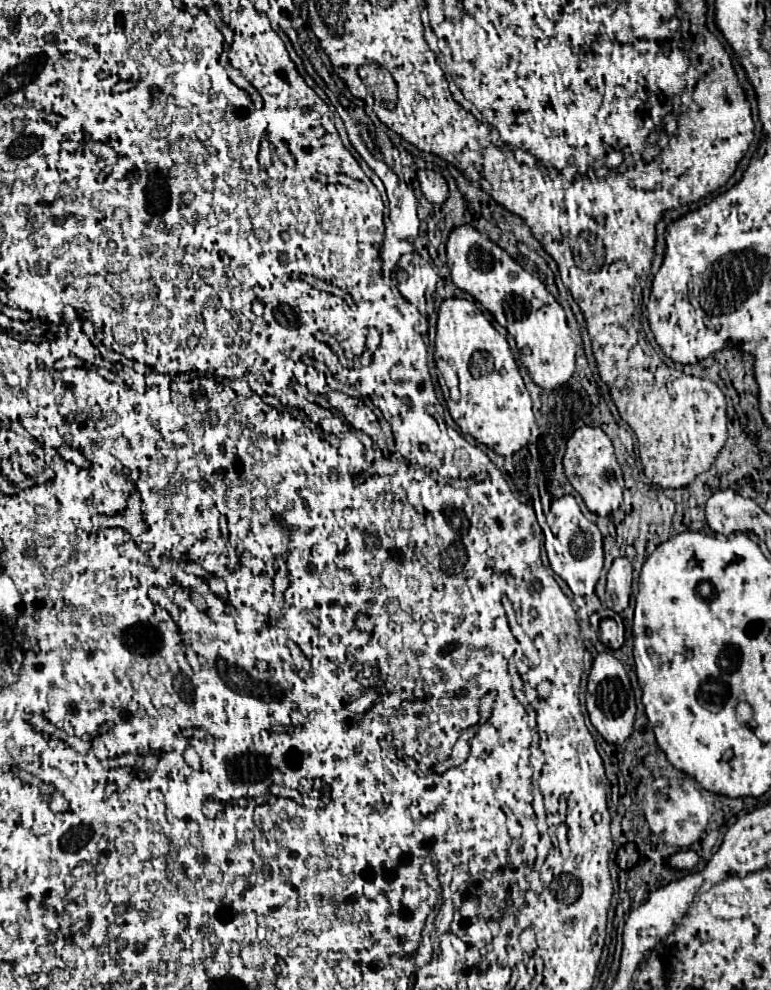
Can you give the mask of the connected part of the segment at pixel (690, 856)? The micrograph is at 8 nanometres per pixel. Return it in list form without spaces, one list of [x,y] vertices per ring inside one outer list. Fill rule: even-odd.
[[[681,850],[669,858],[669,866],[679,868],[679,870],[691,870],[697,864],[697,860],[699,856],[693,850]]]

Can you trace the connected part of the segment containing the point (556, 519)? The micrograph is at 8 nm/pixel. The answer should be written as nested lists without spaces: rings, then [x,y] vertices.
[[[571,495],[552,501],[546,521],[551,534],[545,534],[545,550],[553,572],[567,582],[575,596],[593,594],[603,568],[603,536],[599,528],[583,516],[581,508]]]

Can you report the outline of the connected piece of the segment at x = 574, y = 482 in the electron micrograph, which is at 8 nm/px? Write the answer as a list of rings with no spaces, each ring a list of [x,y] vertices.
[[[597,426],[577,428],[573,432],[573,436],[567,440],[563,466],[565,466],[567,480],[581,494],[585,506],[591,512],[595,512],[599,516],[607,516],[619,508],[619,504],[623,500],[623,488],[625,488],[623,472],[621,472],[621,466],[615,458],[613,444],[601,428],[597,428]]]

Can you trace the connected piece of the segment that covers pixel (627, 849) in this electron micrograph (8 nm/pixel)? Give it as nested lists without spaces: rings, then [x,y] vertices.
[[[629,842],[619,848],[616,856],[616,862],[621,870],[631,869],[637,865],[639,861],[640,854],[634,843]]]

